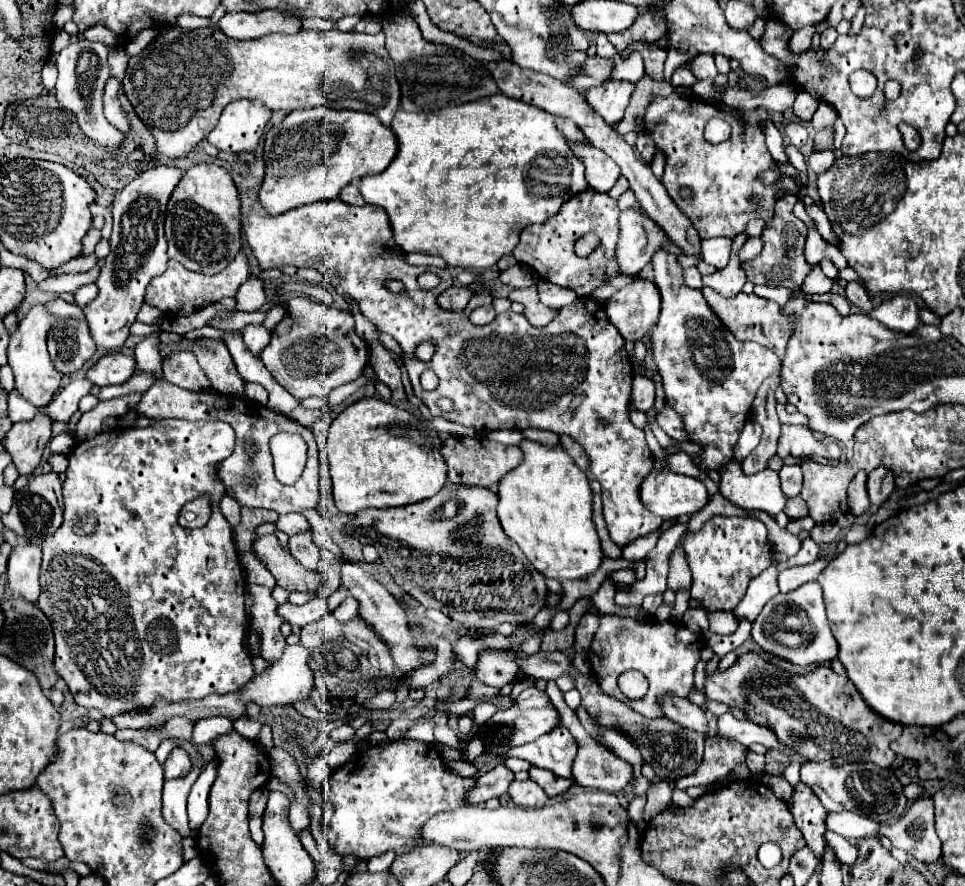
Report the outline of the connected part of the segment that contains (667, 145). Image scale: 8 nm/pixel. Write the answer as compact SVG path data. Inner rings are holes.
M672 93L670 97L658 97L650 103L646 113L646 129L648 117L656 117L652 125L652 137L656 141L656 147L666 153L666 169L662 175L664 187L678 209L692 221L700 239L720 235L734 237L742 233L748 219L754 217L770 221L776 203L776 191L784 189L786 195L794 195L798 191L794 179L788 175L784 175L784 179L772 187L766 187L756 179L758 173L766 169L776 169L758 125L728 117L708 101L698 101L694 97L684 97L676 93ZM710 117L726 117L726 121L730 121L732 135L728 141L712 145L704 139L704 125ZM680 187L688 187L692 195L682 197ZM752 197L756 197L758 203L754 203Z

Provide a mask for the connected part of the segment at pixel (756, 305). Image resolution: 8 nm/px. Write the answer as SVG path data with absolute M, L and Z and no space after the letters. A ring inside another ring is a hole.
M704 287L702 289L708 305L712 307L712 311L720 317L720 321L724 323L724 327L728 331L732 331L738 339L750 339L750 341L760 341L762 345L770 347L780 359L784 359L784 349L786 349L786 343L788 339L792 337L794 333L794 317L786 317L782 315L782 307L778 307L778 303L772 303L772 301L766 301L758 295L736 295L734 299L726 299L722 297L720 293L712 291L710 287Z

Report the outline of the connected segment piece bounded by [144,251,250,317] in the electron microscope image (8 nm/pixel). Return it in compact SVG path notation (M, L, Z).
M240 251L236 255L236 259L220 273L216 275L202 275L202 273L194 273L194 271L188 271L186 267L182 267L178 261L170 259L168 261L168 267L162 275L154 277L150 287L146 289L146 303L160 309L164 315L174 315L174 317L180 317L180 315L192 315L194 311L200 311L224 297L234 297L238 287L250 279L250 273L248 273L248 259L244 255L244 251Z

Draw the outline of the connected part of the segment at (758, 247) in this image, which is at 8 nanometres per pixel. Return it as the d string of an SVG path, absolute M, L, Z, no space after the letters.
M752 237L752 239L748 239L748 241L740 247L738 259L740 259L740 263L746 263L746 259L756 257L760 251L762 251L762 241L760 241L760 237Z

